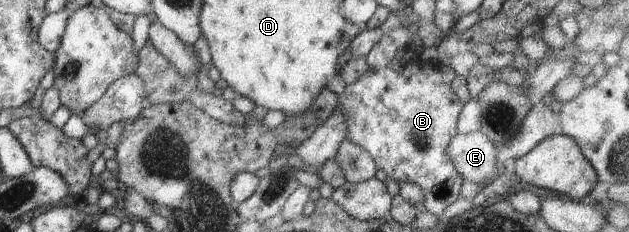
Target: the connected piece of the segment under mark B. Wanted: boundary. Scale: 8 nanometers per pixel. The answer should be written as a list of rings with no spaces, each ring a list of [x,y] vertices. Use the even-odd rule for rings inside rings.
[[[432,52],[418,54],[418,61],[410,67],[392,69],[386,66],[371,69],[370,72],[360,75],[352,85],[347,85],[337,97],[338,105],[335,109],[342,111],[346,117],[347,137],[350,141],[368,151],[377,168],[392,179],[397,182],[410,181],[420,187],[425,197],[424,207],[430,213],[440,216],[448,205],[458,199],[464,178],[448,157],[448,145],[459,134],[458,119],[464,103],[458,99],[448,83],[440,81]]]

